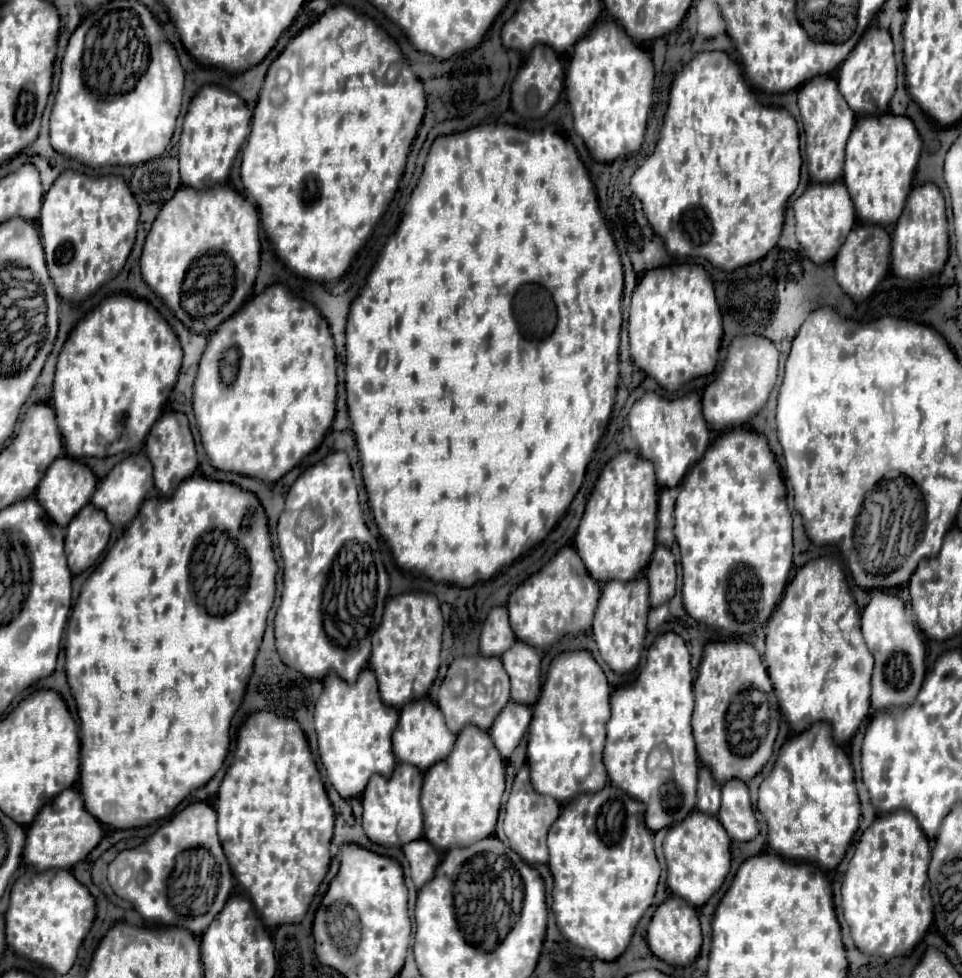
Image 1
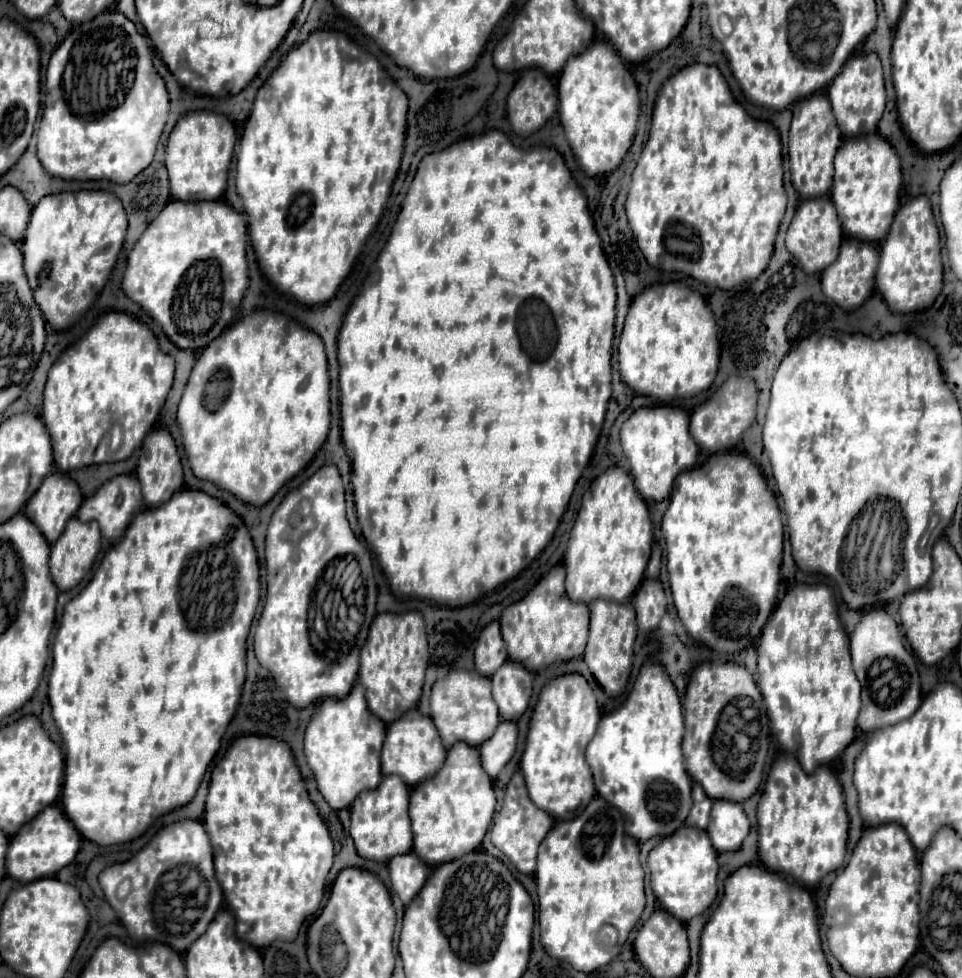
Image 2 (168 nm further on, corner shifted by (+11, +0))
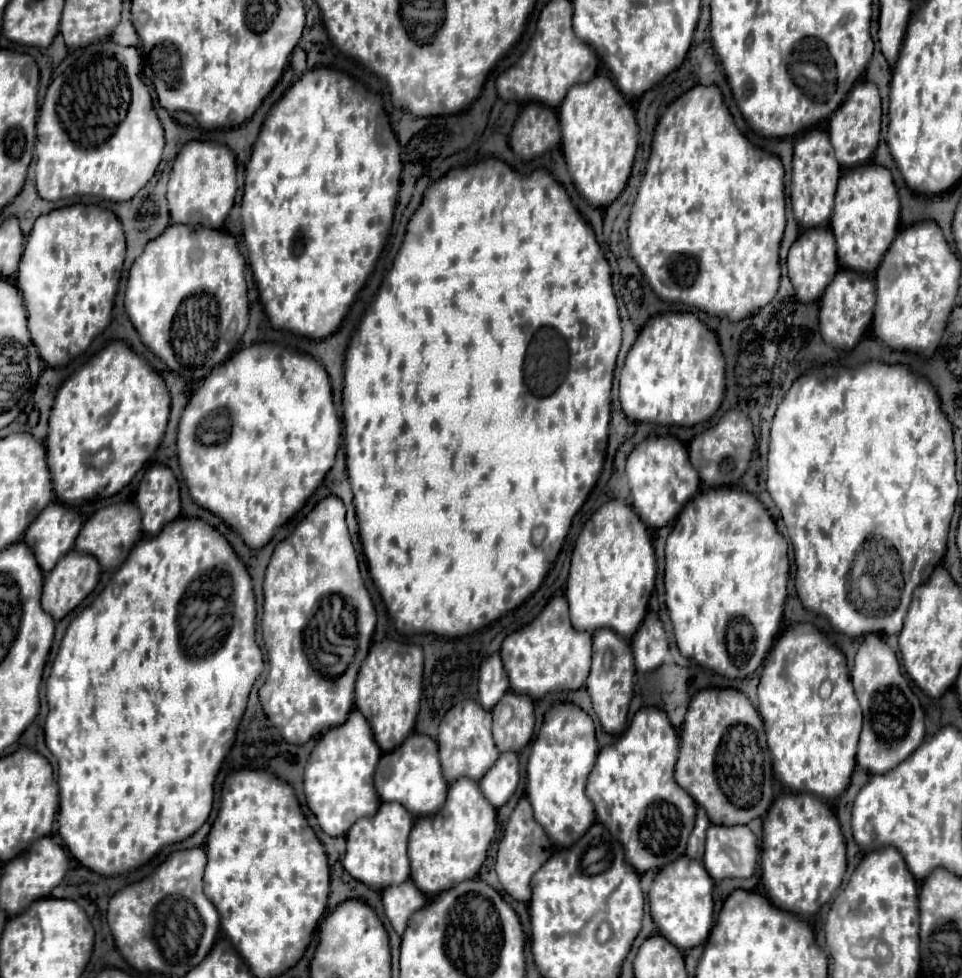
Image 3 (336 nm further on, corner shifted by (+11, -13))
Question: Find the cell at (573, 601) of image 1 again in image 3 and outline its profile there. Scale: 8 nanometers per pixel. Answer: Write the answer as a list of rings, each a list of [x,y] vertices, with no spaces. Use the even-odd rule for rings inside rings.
[[[557,595],[529,625],[505,637],[501,645],[501,659],[509,675],[511,691],[515,693],[539,699],[553,689],[579,689],[585,685],[591,667],[591,633],[573,629],[567,601]]]

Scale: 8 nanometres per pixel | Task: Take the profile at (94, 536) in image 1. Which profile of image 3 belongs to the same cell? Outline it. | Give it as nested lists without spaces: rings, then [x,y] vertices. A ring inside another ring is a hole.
[[[71,551],[45,577],[41,605],[55,621],[73,611],[97,585],[99,561],[89,553]]]

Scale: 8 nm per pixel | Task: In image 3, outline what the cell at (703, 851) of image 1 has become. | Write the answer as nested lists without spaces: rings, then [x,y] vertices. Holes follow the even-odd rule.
[[[683,855],[667,869],[659,869],[649,889],[649,907],[659,933],[679,949],[685,951],[705,943],[713,927],[713,881],[707,877],[703,861],[691,861],[691,857]]]

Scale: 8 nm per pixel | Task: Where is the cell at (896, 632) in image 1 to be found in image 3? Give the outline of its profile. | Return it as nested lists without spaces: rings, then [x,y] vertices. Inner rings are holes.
[[[869,633],[855,655],[851,671],[855,695],[863,709],[863,731],[857,745],[857,765],[867,773],[887,773],[903,763],[923,741],[923,709],[909,681],[901,673],[895,651],[879,633]]]

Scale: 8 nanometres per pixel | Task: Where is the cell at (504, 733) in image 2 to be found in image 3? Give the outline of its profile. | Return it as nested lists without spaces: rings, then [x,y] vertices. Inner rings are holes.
[[[513,751],[501,753],[499,761],[487,771],[487,777],[479,781],[479,787],[493,807],[501,807],[513,795],[519,781],[519,757]]]

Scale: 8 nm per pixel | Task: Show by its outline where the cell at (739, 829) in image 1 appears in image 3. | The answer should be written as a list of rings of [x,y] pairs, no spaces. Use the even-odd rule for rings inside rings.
[[[709,825],[703,865],[715,881],[725,877],[751,877],[757,867],[757,837],[749,831],[747,825]]]

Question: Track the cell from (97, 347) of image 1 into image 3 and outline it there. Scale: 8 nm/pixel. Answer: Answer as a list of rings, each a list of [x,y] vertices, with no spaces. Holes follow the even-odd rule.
[[[111,341],[105,345],[89,363],[73,373],[55,395],[45,447],[57,499],[65,505],[77,505],[93,499],[111,483],[113,493],[125,487],[161,443],[169,419],[169,403],[171,399],[163,377],[141,355],[125,341]]]

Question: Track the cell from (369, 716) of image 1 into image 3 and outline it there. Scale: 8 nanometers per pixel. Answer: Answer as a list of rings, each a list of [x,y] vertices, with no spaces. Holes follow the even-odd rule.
[[[353,709],[343,725],[327,729],[327,733],[323,733],[317,739],[305,765],[303,785],[309,809],[313,811],[321,829],[327,835],[331,837],[347,835],[347,831],[357,819],[369,817],[379,809],[381,801],[379,795],[375,793],[373,781],[379,757],[381,749],[379,745],[375,745],[373,731],[367,725],[367,719],[359,713],[359,709]]]

